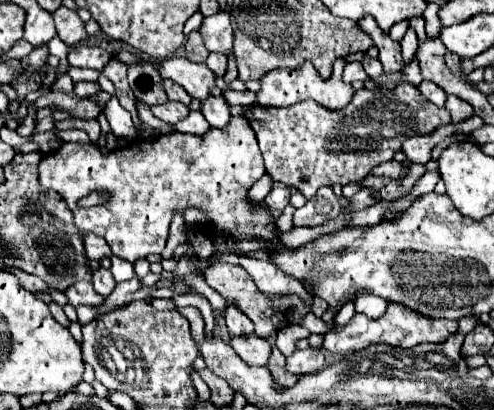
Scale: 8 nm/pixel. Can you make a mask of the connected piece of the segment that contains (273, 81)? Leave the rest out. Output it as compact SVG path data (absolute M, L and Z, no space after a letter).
M344 60L336 62L334 68L332 68L332 76L326 78L326 80L318 74L318 70L310 62L302 64L302 68L298 68L294 72L290 72L290 70L274 70L274 72L268 72L262 78L262 88L258 92L256 104L260 104L260 106L286 108L286 106L292 106L292 104L298 104L298 102L304 102L304 100L312 98L316 104L320 104L324 108L342 110L342 108L346 108L350 104L350 100L354 96L354 88L342 80L342 68L344 68Z

